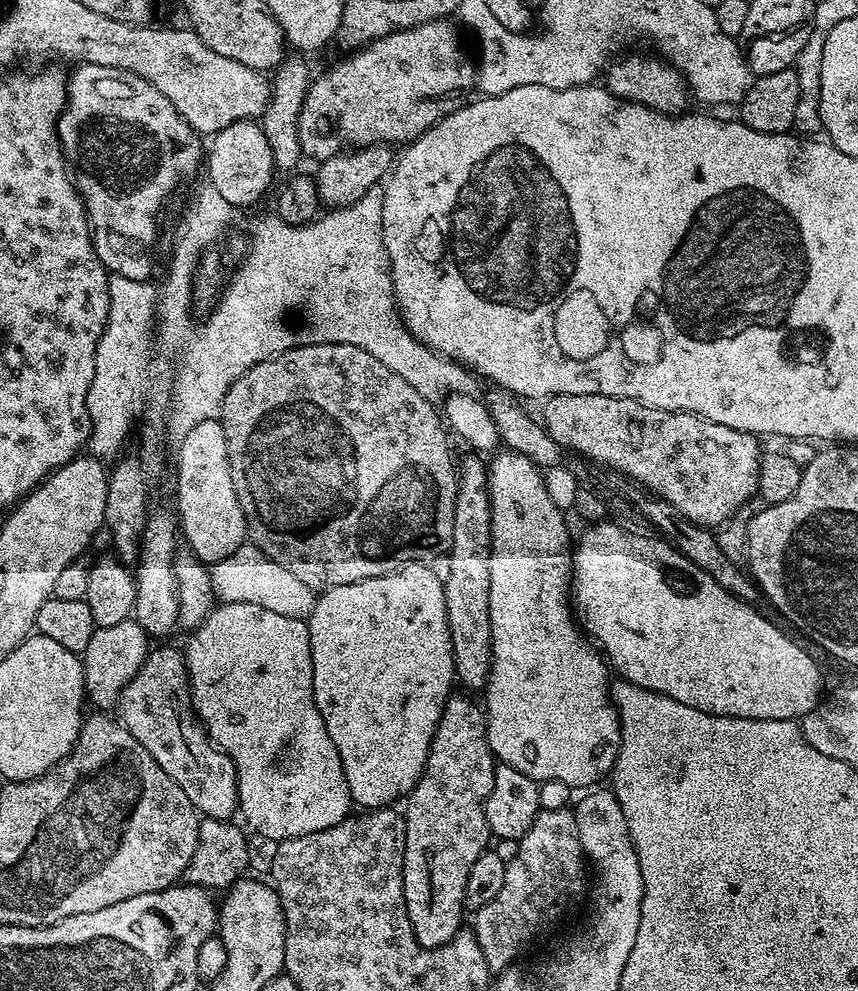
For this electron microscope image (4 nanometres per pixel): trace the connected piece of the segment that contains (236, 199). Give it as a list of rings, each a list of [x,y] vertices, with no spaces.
[[[255,119],[240,120],[213,135],[210,142],[212,148],[210,144],[206,152],[207,179],[216,187],[218,194],[237,209],[258,203],[267,194],[272,175],[278,172],[264,129]]]

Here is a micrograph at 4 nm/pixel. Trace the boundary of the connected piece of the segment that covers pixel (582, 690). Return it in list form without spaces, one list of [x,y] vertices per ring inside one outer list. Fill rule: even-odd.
[[[500,450],[491,457],[490,471],[488,474],[488,497],[492,503],[492,557],[490,558],[490,630],[492,631],[492,665],[490,666],[490,674],[488,675],[488,682],[482,689],[482,707],[486,713],[486,719],[488,721],[488,745],[492,751],[493,757],[499,763],[509,764],[514,766],[514,770],[522,770],[522,774],[526,774],[534,781],[545,782],[544,780],[557,780],[560,784],[569,784],[572,788],[584,788],[589,786],[596,786],[600,779],[607,777],[612,771],[614,762],[618,758],[618,750],[620,749],[620,714],[616,711],[616,705],[613,704],[610,695],[610,668],[606,663],[605,657],[601,655],[599,651],[586,639],[585,633],[582,631],[581,625],[574,619],[574,608],[570,603],[570,589],[573,587],[573,557],[574,557],[574,540],[573,537],[568,537],[568,524],[564,521],[565,513],[558,507],[554,506],[553,500],[550,498],[550,494],[546,494],[546,482],[544,481],[544,474],[541,469],[537,468],[534,462],[530,462],[530,458],[526,458],[522,454],[511,450]]]

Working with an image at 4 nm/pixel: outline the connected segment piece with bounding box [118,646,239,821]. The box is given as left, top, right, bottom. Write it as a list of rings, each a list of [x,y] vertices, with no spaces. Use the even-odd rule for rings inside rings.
[[[156,647],[149,651],[147,659],[139,668],[139,672],[123,688],[120,695],[118,712],[121,712],[120,718],[125,728],[128,728],[134,738],[154,758],[158,766],[169,774],[185,791],[186,798],[189,798],[191,804],[195,806],[198,813],[207,819],[227,820],[235,817],[239,800],[237,798],[237,770],[233,760],[220,748],[216,747],[209,738],[203,724],[195,713],[191,705],[191,688],[188,682],[187,659],[185,655],[170,647]]]

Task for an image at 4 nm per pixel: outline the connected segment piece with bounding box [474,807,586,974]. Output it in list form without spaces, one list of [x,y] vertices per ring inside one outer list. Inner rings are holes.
[[[545,807],[541,812],[534,818],[534,822],[530,826],[530,830],[526,830],[526,834],[521,840],[515,845],[516,853],[511,857],[510,855],[506,860],[506,879],[502,881],[502,890],[498,893],[498,898],[493,898],[490,902],[486,902],[486,906],[475,909],[474,916],[476,916],[476,925],[474,925],[474,931],[476,934],[476,941],[478,946],[482,946],[482,954],[486,958],[486,966],[488,967],[489,973],[499,974],[506,968],[512,967],[513,964],[517,963],[521,959],[520,951],[539,934],[543,928],[548,928],[568,907],[572,904],[572,899],[579,894],[584,888],[584,864],[586,868],[586,857],[584,855],[584,847],[582,842],[578,838],[578,826],[576,825],[575,815],[571,811],[568,812],[564,808],[548,808]]]

